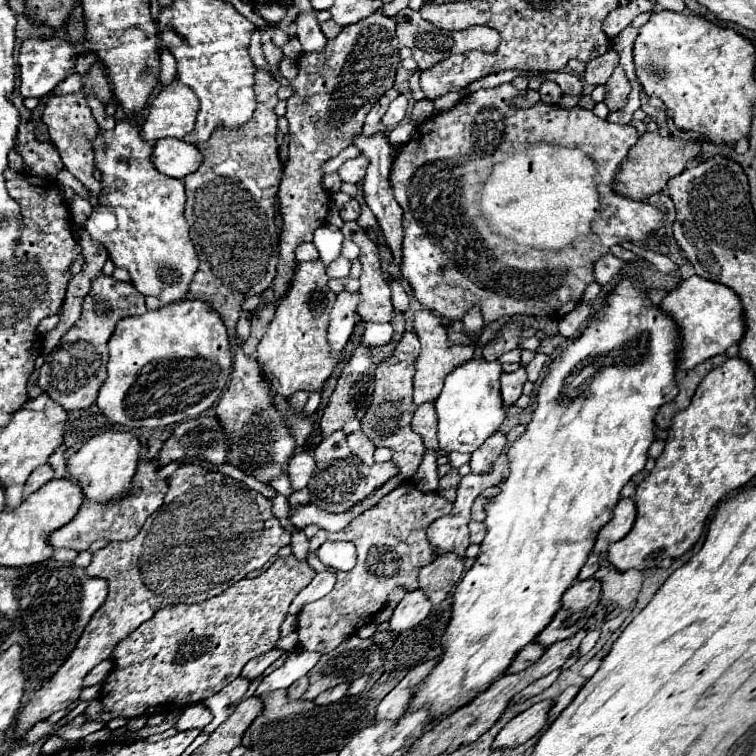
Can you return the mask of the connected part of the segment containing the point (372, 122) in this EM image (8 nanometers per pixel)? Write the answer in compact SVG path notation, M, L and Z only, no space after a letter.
M392 88L392 90L386 92L386 94L378 100L378 104L370 110L370 114L366 116L366 124L364 124L364 134L366 134L366 136L374 136L374 134L380 134L380 132L386 132L386 126L382 124L382 116L386 114L390 102L392 102L398 94L400 94L400 92L398 92L396 88Z

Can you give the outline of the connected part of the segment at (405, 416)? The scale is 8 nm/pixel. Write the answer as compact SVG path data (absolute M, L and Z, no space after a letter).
M404 332L398 342L394 356L382 362L374 372L374 394L368 406L366 416L362 418L362 432L374 440L376 446L388 446L394 452L392 462L398 464L400 476L412 478L422 462L424 444L422 438L412 430L412 416L416 412L416 404L412 402L412 380L416 372L416 358L420 356L420 340L412 332Z

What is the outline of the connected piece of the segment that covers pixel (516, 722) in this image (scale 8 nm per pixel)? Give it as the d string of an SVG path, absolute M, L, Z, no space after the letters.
M542 700L528 708L526 712L518 714L514 720L510 720L494 738L492 750L498 748L516 748L520 744L526 744L532 736L536 736L544 724L548 722L548 712L552 708L552 700Z

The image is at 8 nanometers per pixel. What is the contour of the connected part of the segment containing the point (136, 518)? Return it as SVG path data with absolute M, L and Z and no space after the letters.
M140 460L138 462L138 476L148 478L148 486L136 494L136 496L128 496L122 504L116 504L116 508L102 508L102 506L110 506L110 504L96 504L94 500L84 500L78 516L74 516L74 520L70 520L70 524L66 524L64 528L58 528L56 532L52 532L48 536L48 544L52 548L72 548L72 550L88 550L90 544L94 540L106 538L106 540L132 540L144 526L144 522L148 520L150 514L154 514L162 504L164 504L164 496L168 492L168 480L160 480L158 476L158 466L152 460Z

